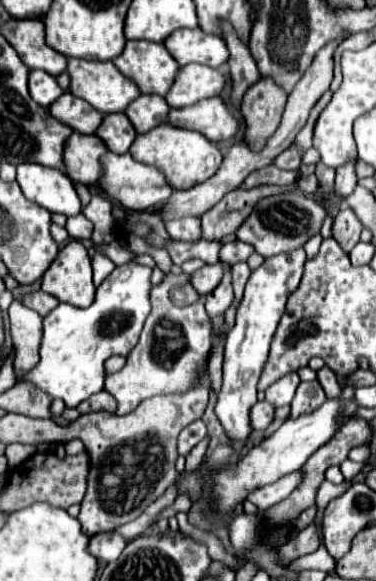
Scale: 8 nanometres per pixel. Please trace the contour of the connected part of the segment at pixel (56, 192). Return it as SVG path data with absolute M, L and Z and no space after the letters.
M20 164L16 180L24 196L46 210L64 216L80 214L80 198L64 172L54 172L54 168L42 168L38 164Z

